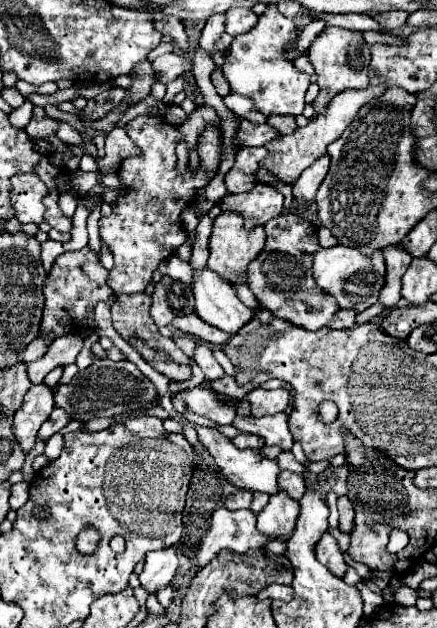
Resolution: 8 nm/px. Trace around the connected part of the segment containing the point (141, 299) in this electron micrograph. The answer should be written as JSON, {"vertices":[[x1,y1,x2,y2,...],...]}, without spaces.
{"vertices":[[134,293,134,295,118,295,112,307,112,323,114,329,122,335,122,339,130,339,130,335,138,335,150,347,158,347,162,351,170,351,172,359,180,363,190,363,190,359,176,347,172,339,160,335,158,327,150,319,150,295]]}

